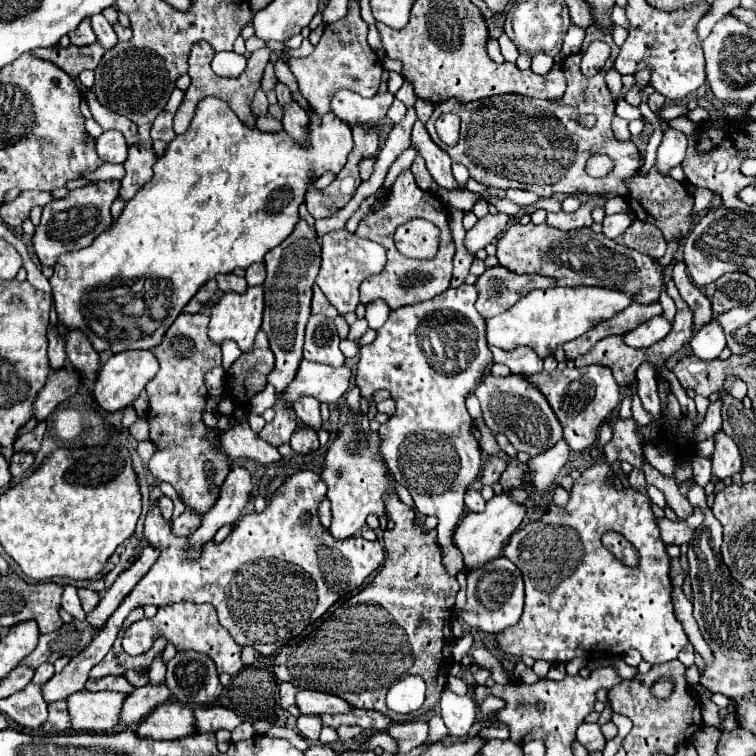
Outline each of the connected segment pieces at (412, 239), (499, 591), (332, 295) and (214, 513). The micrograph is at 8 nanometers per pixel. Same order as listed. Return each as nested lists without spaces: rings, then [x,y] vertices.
[[[410,219],[396,229],[396,249],[410,259],[434,259],[438,253],[438,227],[430,221]]]
[[[504,555],[486,563],[486,567],[468,573],[468,601],[464,611],[456,611],[456,617],[466,621],[470,627],[486,633],[500,633],[506,627],[514,627],[524,607],[524,581],[518,567]]]
[[[346,229],[330,231],[322,237],[322,267],[316,277],[316,285],[322,289],[322,293],[328,297],[328,301],[338,309],[340,315],[356,311],[358,305],[358,287],[360,283],[374,275],[380,273],[386,265],[386,251],[382,245],[362,239],[356,233],[350,233]]]
[[[234,465],[232,471],[230,471],[230,475],[226,477],[226,481],[222,485],[220,499],[204,515],[202,527],[198,527],[198,531],[194,531],[188,537],[190,549],[192,549],[194,557],[200,551],[200,545],[204,545],[206,541],[210,541],[220,527],[232,525],[234,521],[238,521],[238,517],[242,515],[246,503],[250,501],[252,489],[254,489],[252,473],[246,467],[242,467],[242,465]]]

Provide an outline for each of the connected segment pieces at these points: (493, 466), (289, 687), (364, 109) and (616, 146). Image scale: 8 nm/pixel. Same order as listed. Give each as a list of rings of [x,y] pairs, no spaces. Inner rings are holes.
[[[488,457],[488,461],[484,463],[484,471],[482,471],[480,481],[486,481],[486,485],[492,485],[494,481],[498,483],[500,475],[504,473],[504,469],[506,469],[506,461],[504,461],[504,459]]]
[[[282,683],[280,685],[280,701],[278,701],[278,705],[282,709],[288,709],[290,705],[294,705],[294,699],[296,699],[298,691],[300,691],[300,687],[294,687],[292,683]]]
[[[338,91],[332,97],[332,111],[350,127],[354,127],[354,123],[370,123],[370,127],[374,127],[386,117],[392,101],[392,93],[378,93],[370,99],[364,99],[354,91]]]
[[[596,25],[586,29],[586,39],[579,53],[568,55],[562,61],[568,87],[562,99],[532,99],[524,95],[494,95],[470,103],[446,101],[434,107],[432,117],[426,123],[426,129],[434,143],[444,145],[436,135],[434,121],[442,113],[456,113],[462,119],[460,143],[454,147],[444,145],[444,151],[450,155],[452,163],[466,165],[472,179],[488,187],[498,189],[522,189],[532,191],[540,197],[552,195],[576,195],[576,193],[598,193],[598,195],[626,195],[624,179],[634,175],[642,167],[642,157],[632,141],[616,141],[610,129],[614,117],[614,97],[606,85],[606,71],[614,65],[620,48],[614,43],[612,35],[602,33]],[[592,41],[605,41],[611,47],[610,59],[606,67],[594,75],[586,77],[580,71],[580,62],[584,51]],[[580,115],[594,115],[598,121],[592,129],[586,129],[578,123]],[[592,155],[606,155],[614,161],[614,169],[604,177],[590,177],[586,173],[586,161]]]

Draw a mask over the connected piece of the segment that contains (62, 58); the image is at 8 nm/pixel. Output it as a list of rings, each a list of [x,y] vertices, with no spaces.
[[[98,43],[88,45],[88,47],[74,47],[74,45],[60,47],[60,45],[56,45],[52,49],[34,49],[32,55],[54,63],[56,67],[60,67],[62,71],[66,71],[70,77],[76,79],[80,75],[80,71],[98,67],[98,63],[104,55],[104,49]]]

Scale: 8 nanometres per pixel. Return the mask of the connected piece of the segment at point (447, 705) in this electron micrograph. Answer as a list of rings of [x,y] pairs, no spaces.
[[[444,691],[442,699],[440,699],[440,707],[442,707],[442,719],[450,731],[450,735],[466,735],[468,729],[474,725],[476,721],[476,703],[470,695],[456,695],[452,691]]]

